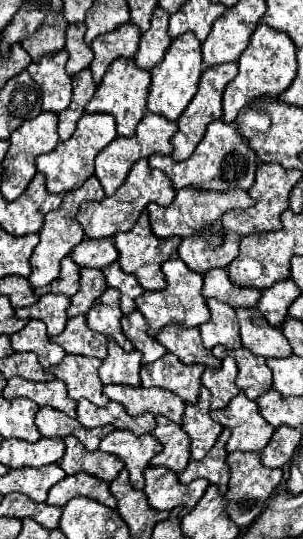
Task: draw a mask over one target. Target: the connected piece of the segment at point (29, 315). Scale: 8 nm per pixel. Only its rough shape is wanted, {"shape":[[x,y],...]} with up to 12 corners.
{"shape":[[46,293],[16,309],[20,319],[40,319],[48,335],[62,333],[70,297]]}

